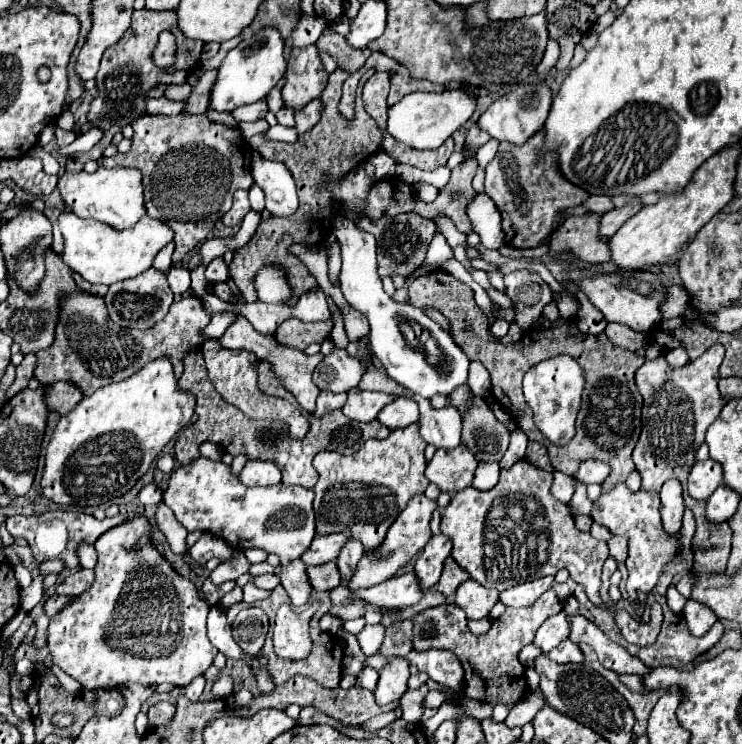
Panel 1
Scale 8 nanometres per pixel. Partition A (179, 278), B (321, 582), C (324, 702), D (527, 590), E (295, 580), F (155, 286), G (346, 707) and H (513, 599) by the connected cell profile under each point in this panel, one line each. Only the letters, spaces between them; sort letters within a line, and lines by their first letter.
A
B
C G
D H
E
F

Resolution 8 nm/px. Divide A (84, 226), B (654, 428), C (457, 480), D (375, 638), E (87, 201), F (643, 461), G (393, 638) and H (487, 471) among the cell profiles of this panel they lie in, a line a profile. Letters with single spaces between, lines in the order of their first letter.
A
B F
C
D
E
G
H

